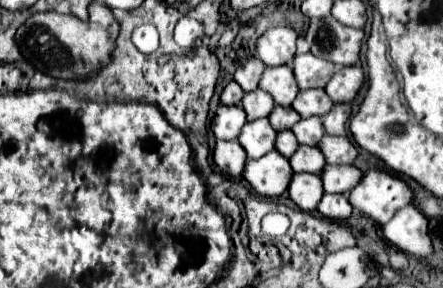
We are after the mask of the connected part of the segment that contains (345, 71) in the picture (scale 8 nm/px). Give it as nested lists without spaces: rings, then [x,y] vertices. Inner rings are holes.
[[[358,65],[342,67],[328,81],[326,93],[334,103],[350,103],[358,95],[358,91],[362,89],[362,83],[364,83],[362,67],[358,67]]]

